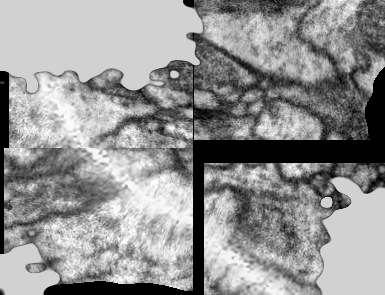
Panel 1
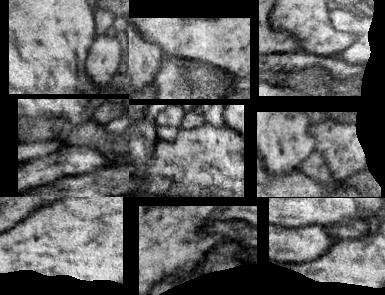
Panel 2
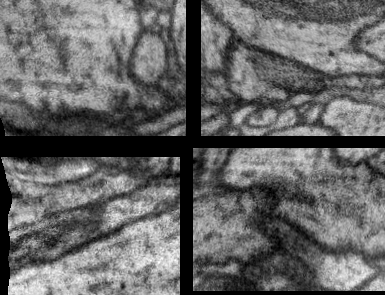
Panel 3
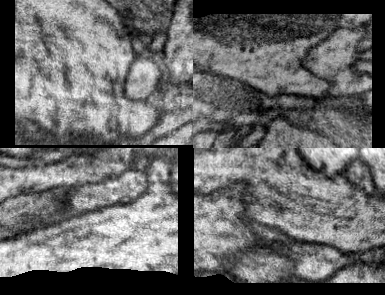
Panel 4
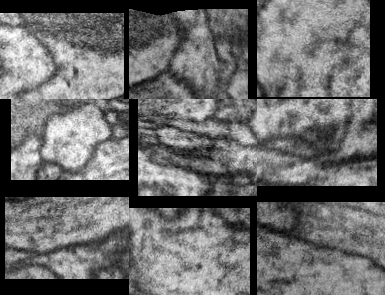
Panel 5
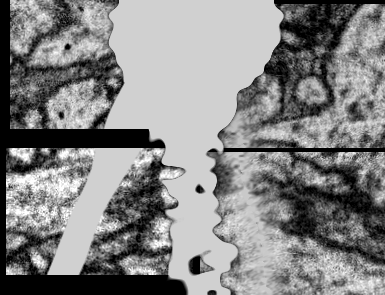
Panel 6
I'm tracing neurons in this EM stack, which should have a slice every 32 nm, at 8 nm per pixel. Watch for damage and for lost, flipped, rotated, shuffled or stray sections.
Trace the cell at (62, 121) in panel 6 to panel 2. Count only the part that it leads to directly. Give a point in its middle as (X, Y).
(280, 137)

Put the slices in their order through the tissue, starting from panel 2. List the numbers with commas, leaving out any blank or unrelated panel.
2, 3, 4, 5, 1, 6

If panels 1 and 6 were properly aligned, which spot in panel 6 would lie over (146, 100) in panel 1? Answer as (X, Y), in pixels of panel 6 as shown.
(273, 122)

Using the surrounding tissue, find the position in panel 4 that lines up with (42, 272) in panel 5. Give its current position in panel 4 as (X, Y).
(346, 274)

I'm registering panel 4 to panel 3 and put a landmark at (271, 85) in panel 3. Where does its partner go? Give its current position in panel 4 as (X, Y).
(212, 108)

